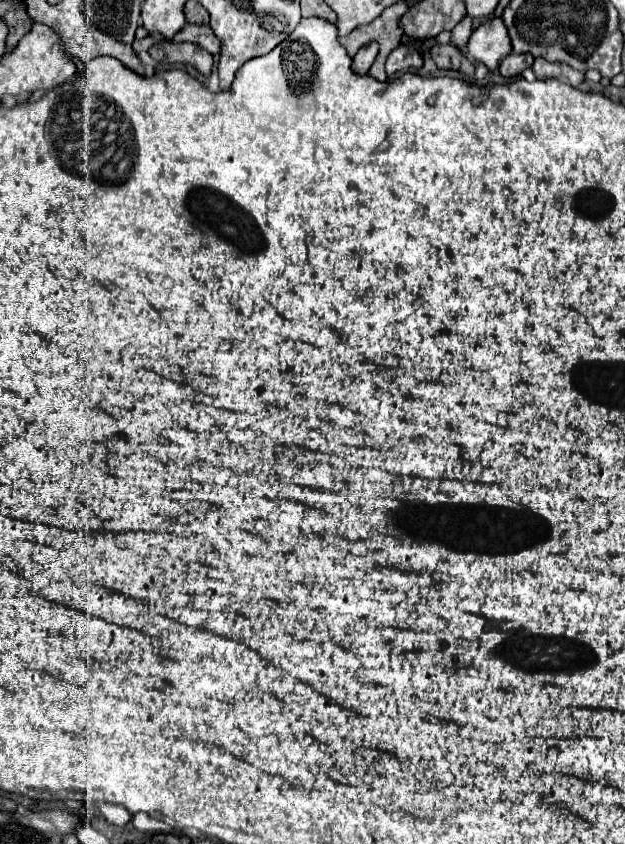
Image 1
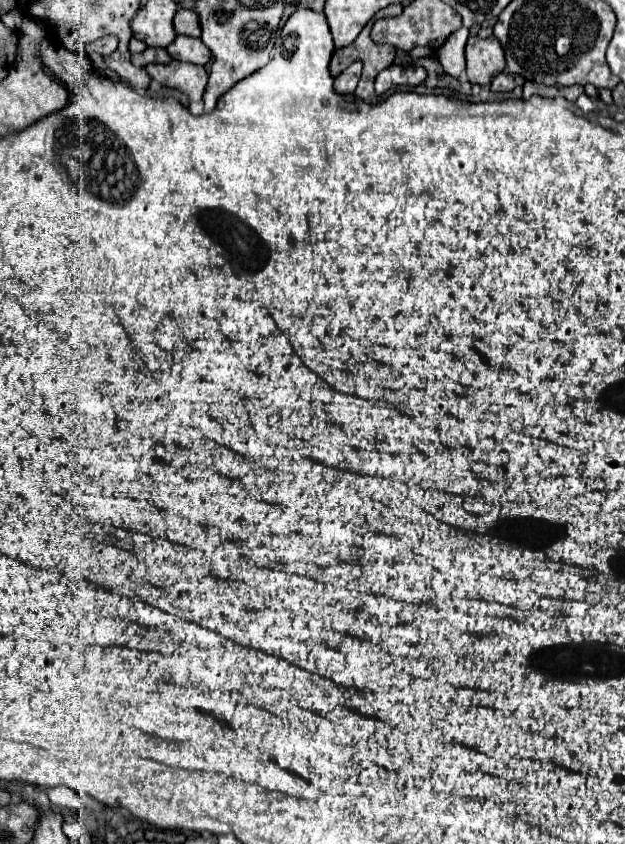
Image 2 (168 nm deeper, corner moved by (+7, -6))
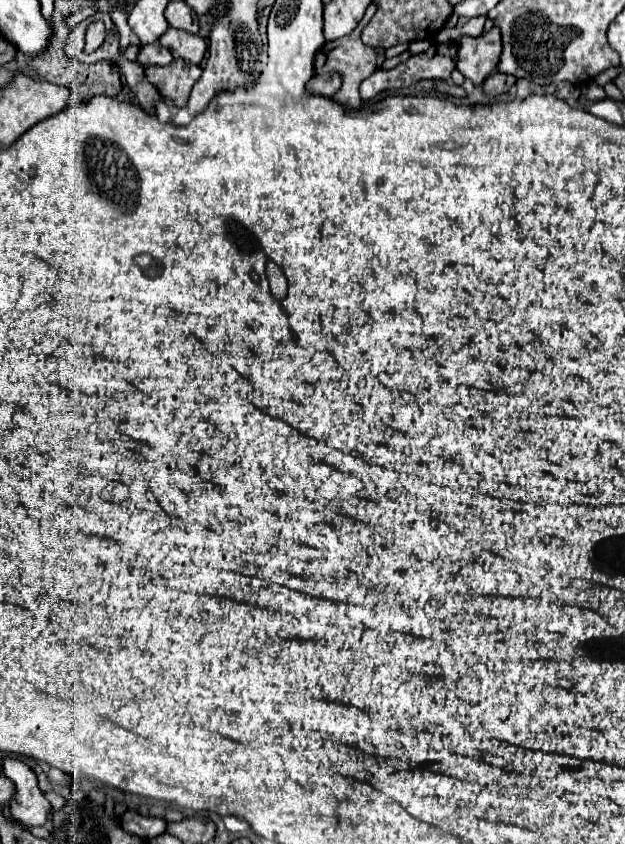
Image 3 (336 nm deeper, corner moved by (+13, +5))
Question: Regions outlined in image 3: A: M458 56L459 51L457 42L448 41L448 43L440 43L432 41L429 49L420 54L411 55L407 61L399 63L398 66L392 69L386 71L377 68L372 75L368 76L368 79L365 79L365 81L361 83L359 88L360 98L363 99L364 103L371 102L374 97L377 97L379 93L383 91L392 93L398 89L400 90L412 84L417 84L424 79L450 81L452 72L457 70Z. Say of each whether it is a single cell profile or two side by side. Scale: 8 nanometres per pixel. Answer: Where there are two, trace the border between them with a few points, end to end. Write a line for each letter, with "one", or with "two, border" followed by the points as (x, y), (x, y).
A: one

